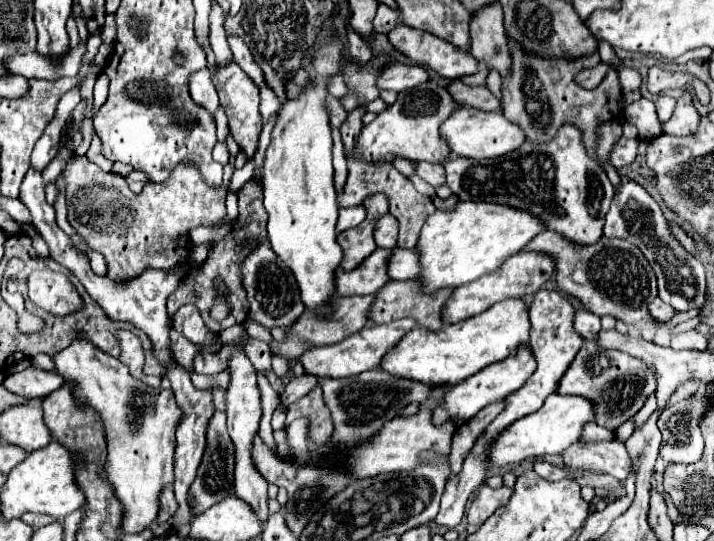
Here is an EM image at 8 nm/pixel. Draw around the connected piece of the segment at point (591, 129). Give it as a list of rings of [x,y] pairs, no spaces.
[[[508,38],[510,44],[510,56],[512,56],[512,66],[510,66],[510,76],[502,78],[502,112],[508,120],[516,122],[528,136],[528,140],[534,142],[548,142],[554,138],[554,132],[564,124],[572,122],[576,124],[582,134],[584,134],[584,144],[588,154],[596,158],[596,126],[620,118],[618,110],[618,100],[622,98],[622,90],[618,84],[618,72],[610,70],[606,78],[600,82],[600,86],[590,92],[574,84],[572,76],[582,70],[582,68],[592,68],[600,62],[598,52],[590,56],[582,56],[576,60],[566,60],[566,58],[538,58],[538,56],[528,56],[520,44],[514,44],[514,40]]]

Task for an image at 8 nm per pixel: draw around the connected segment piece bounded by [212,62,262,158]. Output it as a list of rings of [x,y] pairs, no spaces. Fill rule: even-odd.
[[[230,62],[226,68],[218,68],[216,74],[212,76],[212,82],[214,82],[214,86],[216,86],[218,94],[220,94],[220,104],[224,106],[224,110],[228,114],[228,128],[230,128],[232,136],[238,142],[238,146],[246,152],[246,156],[250,158],[254,154],[254,150],[256,150],[258,134],[260,134],[260,128],[262,128],[262,118],[258,114],[258,104],[260,104],[258,86],[234,62]]]

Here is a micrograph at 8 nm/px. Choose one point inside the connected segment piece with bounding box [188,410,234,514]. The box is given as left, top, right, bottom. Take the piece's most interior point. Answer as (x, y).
(215, 480)

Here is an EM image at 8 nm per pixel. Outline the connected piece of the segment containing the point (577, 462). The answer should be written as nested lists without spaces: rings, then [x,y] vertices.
[[[620,440],[586,446],[576,442],[568,450],[564,450],[564,462],[572,468],[596,468],[612,474],[618,480],[626,480],[630,472],[630,456]]]

